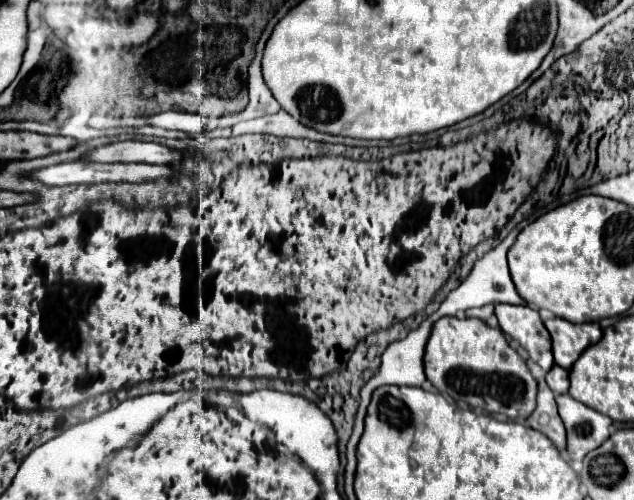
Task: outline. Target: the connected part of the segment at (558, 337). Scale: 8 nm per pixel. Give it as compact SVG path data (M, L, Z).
M554 317L554 319L548 319L544 325L552 335L554 361L556 361L556 365L560 365L564 369L570 369L574 365L574 361L580 357L580 353L586 347L598 343L602 337L602 329L598 323L576 325L566 319Z

